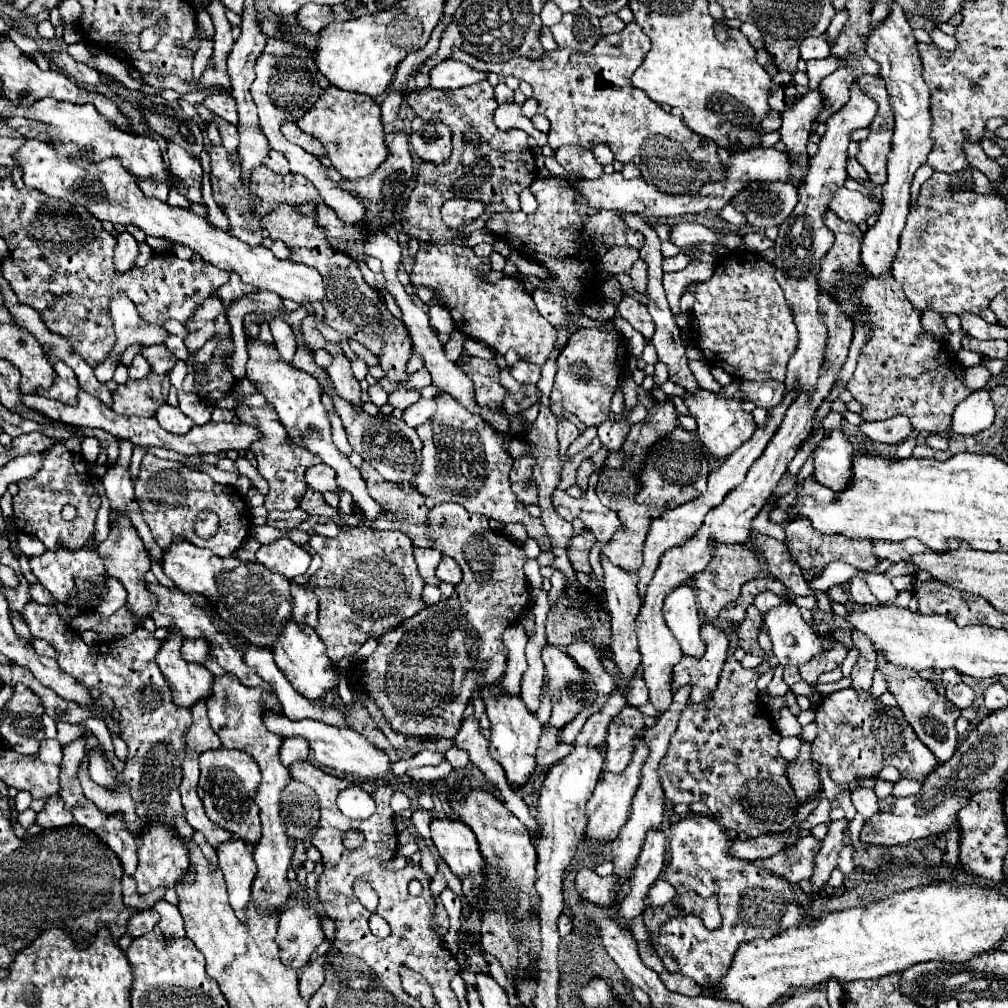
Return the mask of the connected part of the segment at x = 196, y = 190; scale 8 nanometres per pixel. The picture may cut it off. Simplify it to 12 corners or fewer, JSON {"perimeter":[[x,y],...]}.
{"perimeter":[[167,140],[169,168],[187,186],[189,202],[203,204],[201,164]]}

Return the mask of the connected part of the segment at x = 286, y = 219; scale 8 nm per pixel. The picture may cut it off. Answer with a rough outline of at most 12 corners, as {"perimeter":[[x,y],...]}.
{"perimeter":[[315,214],[261,218],[289,258],[327,282],[327,324],[365,344],[387,380],[409,382],[413,342]]}

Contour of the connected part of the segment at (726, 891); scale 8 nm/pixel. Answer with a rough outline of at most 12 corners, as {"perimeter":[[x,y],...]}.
{"perimeter":[[709,816],[671,826],[665,880],[723,924],[669,918],[649,944],[705,992],[741,942],[799,926],[787,878],[731,856]]}

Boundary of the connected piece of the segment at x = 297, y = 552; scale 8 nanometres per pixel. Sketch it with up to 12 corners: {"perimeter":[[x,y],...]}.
{"perimeter":[[289,538],[261,546],[257,560],[289,580],[305,576],[311,556]]}

